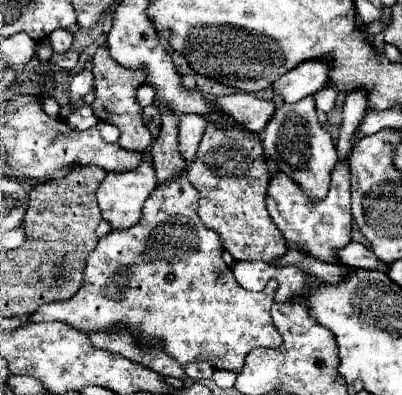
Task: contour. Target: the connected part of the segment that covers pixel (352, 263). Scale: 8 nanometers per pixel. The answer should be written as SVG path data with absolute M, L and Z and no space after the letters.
M348 243L342 251L338 251L338 259L340 263L348 265L348 267L364 267L364 269L380 269L382 265L386 265L384 261L380 261L370 247L362 245L362 243Z

